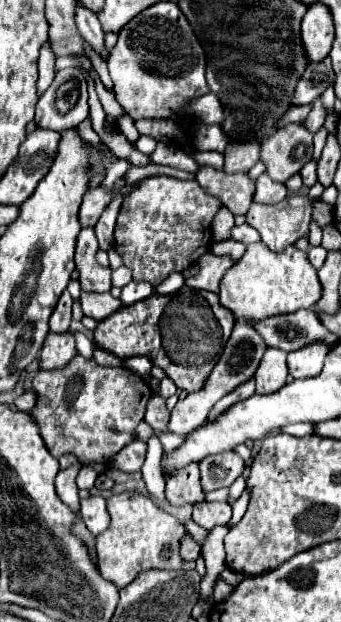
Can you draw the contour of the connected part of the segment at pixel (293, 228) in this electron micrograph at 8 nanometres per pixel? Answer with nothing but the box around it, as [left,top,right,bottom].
[246,183,324,251]

